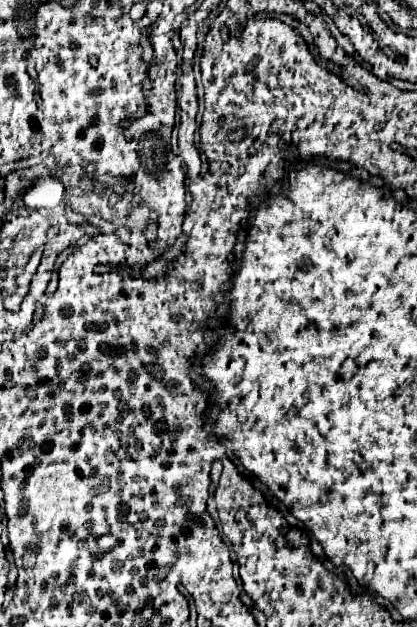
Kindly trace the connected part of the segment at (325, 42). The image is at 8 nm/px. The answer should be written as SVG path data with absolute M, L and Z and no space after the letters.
M321 17L308 18L305 22L314 37L314 43L319 52L320 58L330 59L336 65L346 63L346 53L337 44L330 34L330 31Z

